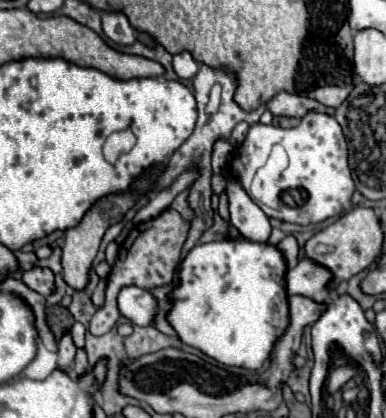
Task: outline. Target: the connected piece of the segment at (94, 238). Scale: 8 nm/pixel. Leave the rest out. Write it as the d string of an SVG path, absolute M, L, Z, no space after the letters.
M153 164L149 170L145 170L141 176L137 176L131 186L125 190L125 192L115 192L115 194L107 194L103 198L99 198L83 216L83 220L73 226L73 228L67 228L65 230L65 246L63 246L63 276L67 280L67 284L75 290L81 290L87 282L89 282L89 270L91 270L91 262L99 250L99 244L101 244L101 238L105 234L105 230L111 226L111 224L117 224L123 220L123 216L127 214L127 210L131 210L137 200L141 196L147 196L151 198L153 194L157 194L157 188L155 188L155 180L161 176L161 172L165 170L165 164Z

